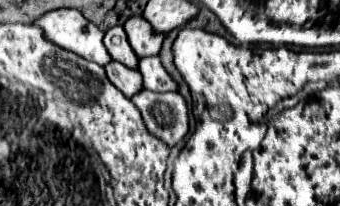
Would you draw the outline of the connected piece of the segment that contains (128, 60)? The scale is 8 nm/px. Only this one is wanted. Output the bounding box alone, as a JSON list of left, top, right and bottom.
[103,27,139,69]

